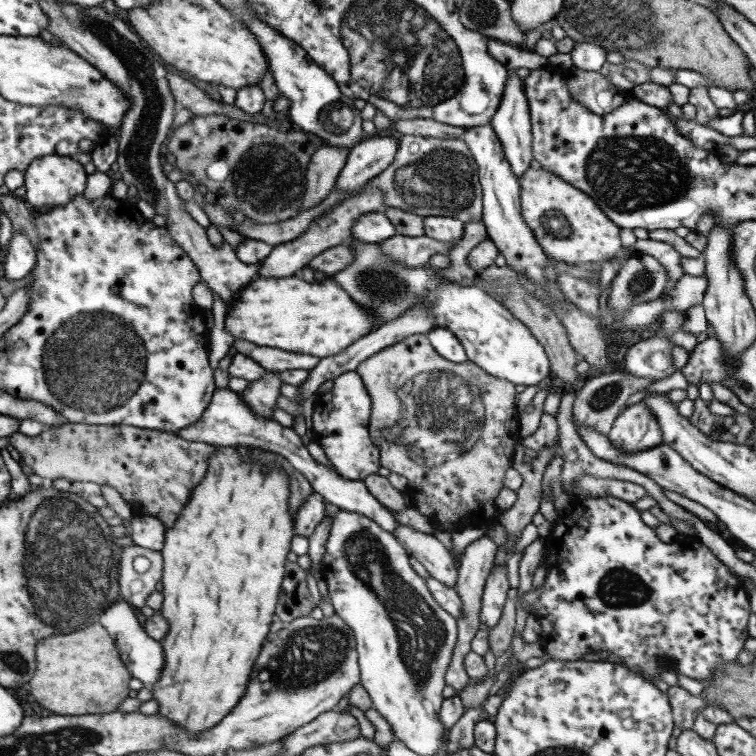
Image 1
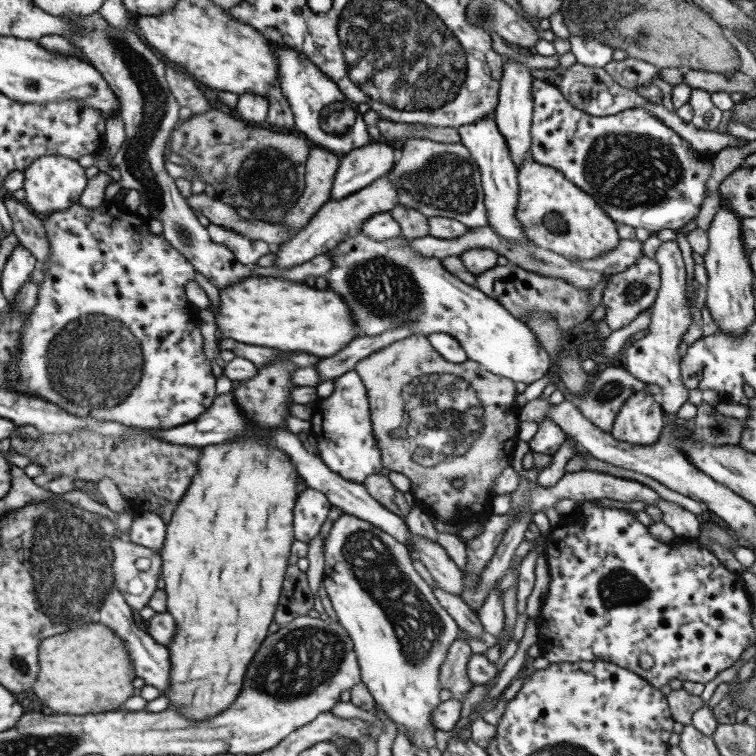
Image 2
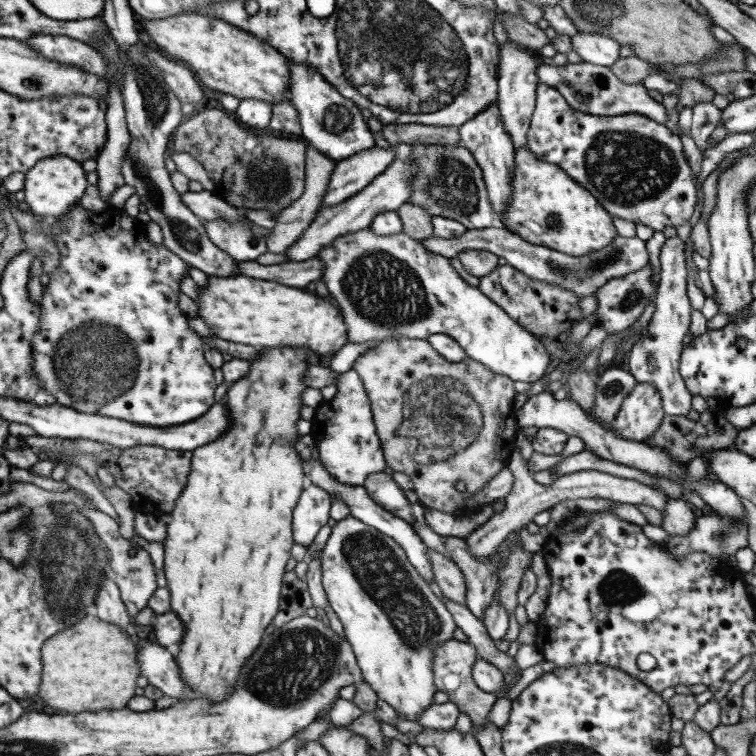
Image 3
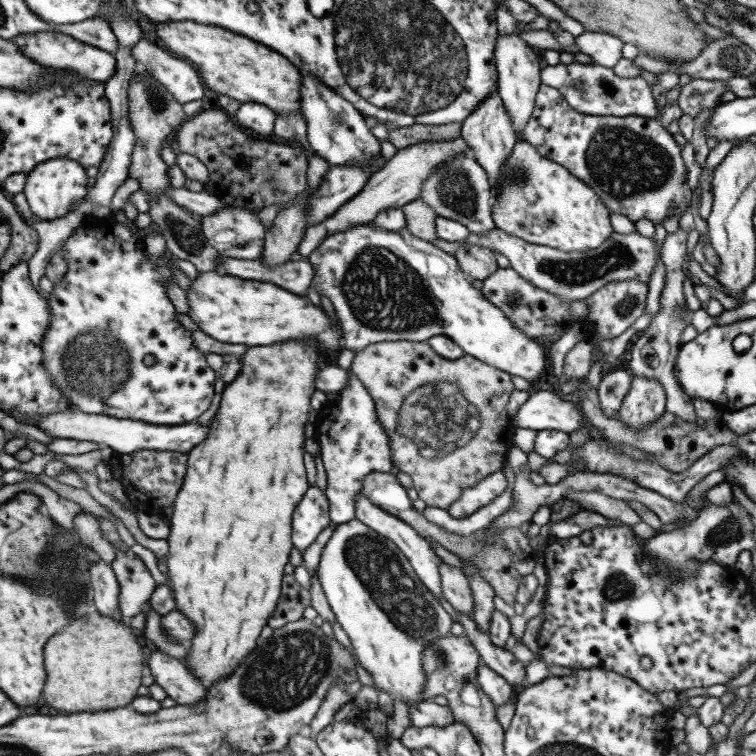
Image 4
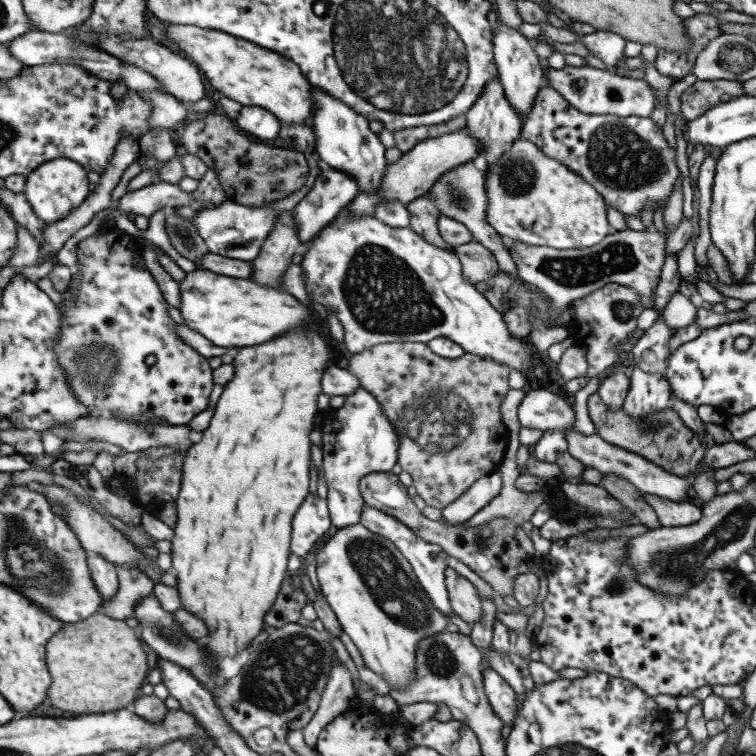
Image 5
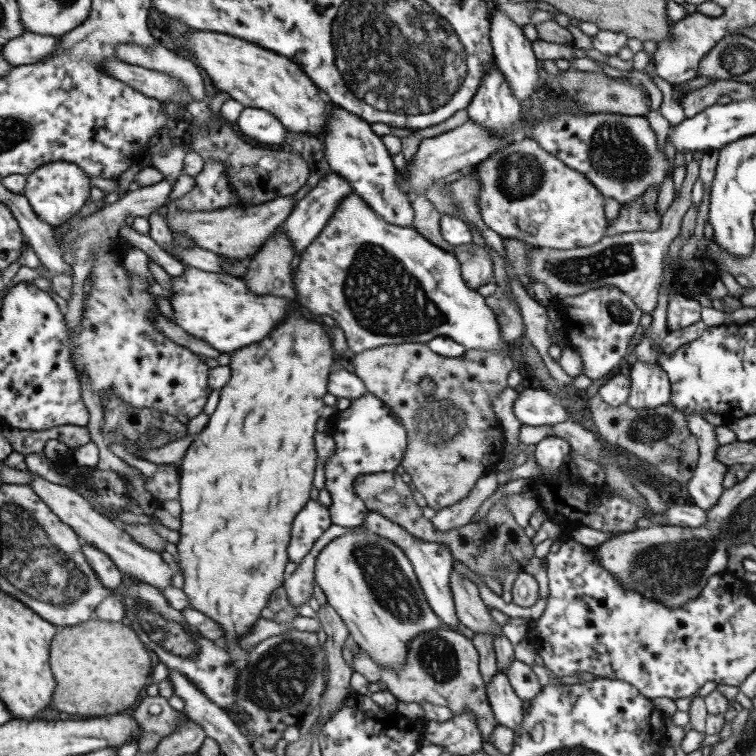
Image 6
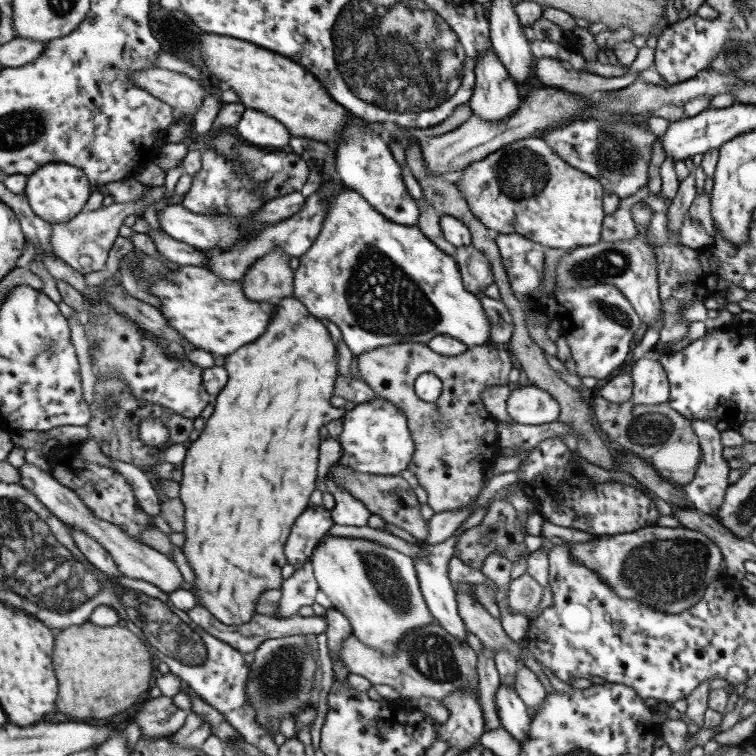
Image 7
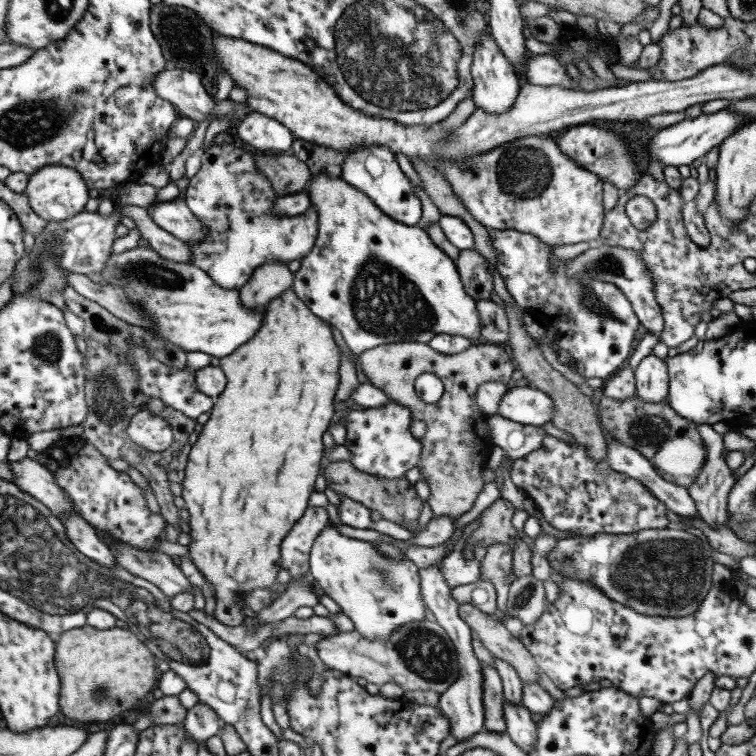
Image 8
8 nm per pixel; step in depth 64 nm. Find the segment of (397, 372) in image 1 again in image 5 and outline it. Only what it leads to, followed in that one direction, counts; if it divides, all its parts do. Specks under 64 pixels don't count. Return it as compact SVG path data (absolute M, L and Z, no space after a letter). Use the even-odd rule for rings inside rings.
M383 342L352 354L348 358L348 370L357 378L361 388L375 397L379 407L381 407L381 411L383 411L383 416L387 417L387 421L391 425L396 423L401 427L402 432L399 436L396 463L399 464L403 472L407 472L411 477L411 481L413 481L410 489L411 493L419 495L425 505L439 510L443 509L444 506L451 504L461 494L464 494L475 480L493 472L493 470L497 470L499 464L501 464L505 449L507 448L507 441L509 441L509 430L505 428L505 424L501 420L501 414L499 414L499 403L501 403L501 399L503 399L507 390L510 389L507 384L510 368L507 365L501 365L499 361L495 361L491 357L479 357L479 355L468 352L464 352L461 356L454 359L441 358L426 343Z

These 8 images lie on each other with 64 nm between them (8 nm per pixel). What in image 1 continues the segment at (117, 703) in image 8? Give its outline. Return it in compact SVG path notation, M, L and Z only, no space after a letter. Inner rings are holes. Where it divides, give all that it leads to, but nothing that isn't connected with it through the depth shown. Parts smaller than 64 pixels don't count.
M97 622L69 634L42 638L35 644L34 654L37 664L25 690L55 715L110 713L131 692L131 673L119 660L115 641Z

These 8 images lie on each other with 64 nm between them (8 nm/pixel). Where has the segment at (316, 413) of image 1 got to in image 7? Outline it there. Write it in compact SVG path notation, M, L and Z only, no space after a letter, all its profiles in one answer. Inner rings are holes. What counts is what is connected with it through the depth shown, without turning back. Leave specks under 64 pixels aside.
M378 397L369 402L359 402L341 416L342 432L338 443L342 455L333 465L343 465L355 472L389 474L395 476L407 468L411 454L415 452L415 443L407 428L407 419L401 409L389 401ZM329 469L323 482L327 487L327 493L330 493L335 500L334 508L329 511L331 521L341 526L366 526L370 513L364 508L365 506L355 498L352 498L341 487L337 487L332 480L333 474Z

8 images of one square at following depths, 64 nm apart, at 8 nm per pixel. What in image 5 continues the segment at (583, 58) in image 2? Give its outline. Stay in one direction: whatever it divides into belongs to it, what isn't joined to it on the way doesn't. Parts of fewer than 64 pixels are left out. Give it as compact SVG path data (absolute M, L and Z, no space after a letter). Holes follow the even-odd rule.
M594 31L582 36L581 43L605 65L614 66L618 59L623 58L625 40L607 31Z

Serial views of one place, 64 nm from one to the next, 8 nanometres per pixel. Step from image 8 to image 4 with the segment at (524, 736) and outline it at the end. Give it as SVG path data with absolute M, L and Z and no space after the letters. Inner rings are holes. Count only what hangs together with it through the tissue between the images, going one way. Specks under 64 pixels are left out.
M480 663L475 674L476 686L483 691L485 697L493 702L493 706L503 706L503 704L514 703L515 690L508 682Z

